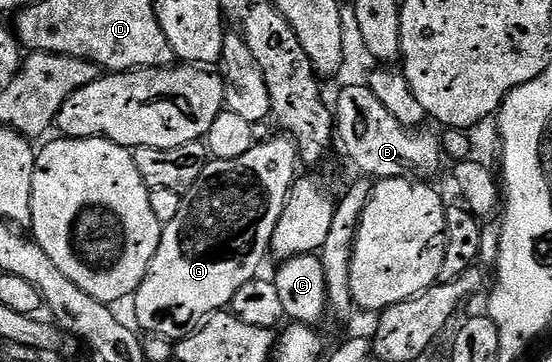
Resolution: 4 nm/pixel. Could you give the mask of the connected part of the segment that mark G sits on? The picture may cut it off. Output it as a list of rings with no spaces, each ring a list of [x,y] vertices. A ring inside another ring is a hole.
[[[287,135],[279,136],[280,137],[274,138],[273,141],[266,142],[265,145],[260,145],[261,143],[253,144],[252,149],[246,151],[246,155],[238,155],[238,159],[226,159],[225,161],[209,160],[202,171],[202,175],[198,175],[194,187],[190,187],[188,192],[183,194],[180,206],[178,207],[178,216],[174,219],[170,219],[170,223],[161,228],[158,251],[154,251],[154,259],[150,263],[146,279],[142,279],[142,283],[134,294],[137,321],[135,321],[135,324],[139,326],[145,334],[167,337],[169,339],[179,339],[188,333],[193,333],[211,313],[219,313],[227,310],[229,306],[231,306],[235,293],[238,292],[244,284],[253,281],[261,272],[260,264],[263,263],[264,256],[266,258],[269,256],[272,247],[274,227],[278,227],[278,215],[282,215],[282,207],[286,203],[286,195],[290,191],[292,182],[295,181],[298,176],[296,143]]]

